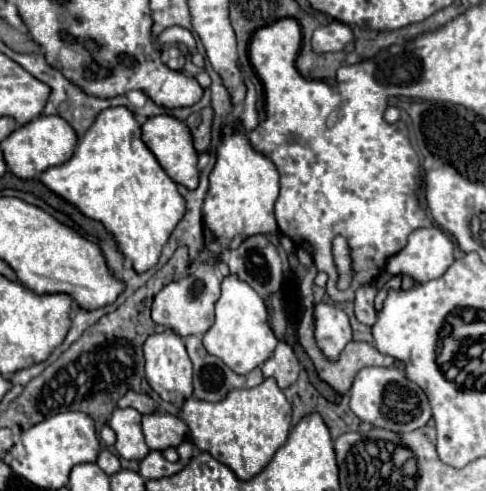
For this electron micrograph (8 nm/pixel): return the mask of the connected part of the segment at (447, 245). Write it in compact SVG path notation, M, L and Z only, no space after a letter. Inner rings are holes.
M437 227L417 229L407 245L389 259L391 275L409 275L415 283L427 283L441 277L453 265L453 241Z

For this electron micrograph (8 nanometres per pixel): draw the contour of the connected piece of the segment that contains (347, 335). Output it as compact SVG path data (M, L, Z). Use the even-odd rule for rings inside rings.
M323 303L315 305L315 341L329 361L337 361L343 347L351 341L351 325L347 315Z

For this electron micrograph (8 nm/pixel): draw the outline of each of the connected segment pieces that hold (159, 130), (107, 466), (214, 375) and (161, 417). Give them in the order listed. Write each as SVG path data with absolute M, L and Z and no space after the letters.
M157 115L149 117L143 125L143 143L153 151L161 167L167 171L167 175L175 181L185 185L187 189L195 189L199 183L199 169L197 169L197 151L193 147L193 137L189 135L189 127L185 121L179 121L177 117L171 115Z
M103 449L103 451L99 453L99 457L97 457L97 465L99 465L107 475L113 475L113 473L117 473L117 471L121 469L119 459L117 459L111 451L107 451L107 449Z
M199 337L185 339L187 353L193 361L193 397L199 401L221 401L233 389L257 387L263 381L261 369L247 375L233 373L221 359L207 353Z
M155 409L153 413L143 415L143 433L151 449L163 451L183 443L189 437L189 427L181 417Z

